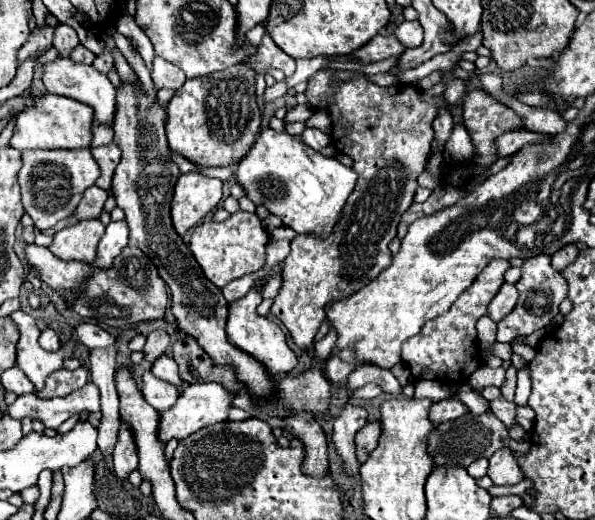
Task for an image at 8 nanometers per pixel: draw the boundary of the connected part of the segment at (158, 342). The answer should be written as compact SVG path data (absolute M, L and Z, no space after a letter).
M154 330L148 334L146 338L146 346L144 346L144 356L146 360L154 362L158 356L162 356L166 352L170 344L170 336L164 332L164 330Z

